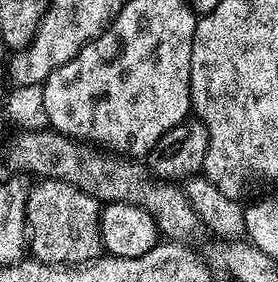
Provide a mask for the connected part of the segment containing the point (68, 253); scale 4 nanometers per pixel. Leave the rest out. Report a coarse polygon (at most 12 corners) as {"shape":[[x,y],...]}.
{"shape":[[42,178],[25,197],[40,263],[100,258],[102,204]]}

